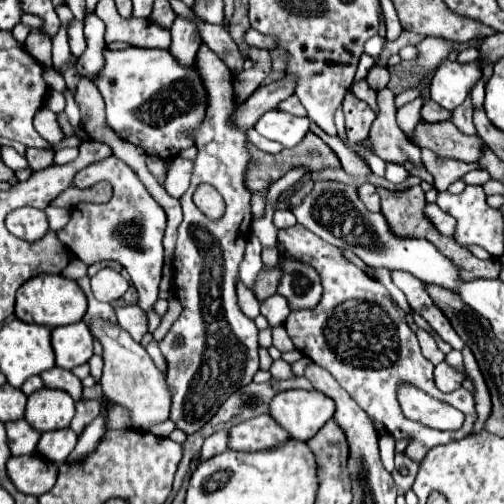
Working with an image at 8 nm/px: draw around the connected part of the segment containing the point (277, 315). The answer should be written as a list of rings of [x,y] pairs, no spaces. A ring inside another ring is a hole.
[[[271,295],[269,299],[265,299],[263,305],[263,317],[269,321],[269,327],[281,327],[285,323],[285,319],[289,317],[289,307],[287,301],[281,295]]]

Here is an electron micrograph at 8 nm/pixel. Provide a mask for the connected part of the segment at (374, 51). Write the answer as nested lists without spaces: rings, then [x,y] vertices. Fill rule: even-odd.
[[[375,35],[365,43],[365,53],[371,57],[377,57],[383,51],[383,45],[385,45],[385,39],[381,35]]]

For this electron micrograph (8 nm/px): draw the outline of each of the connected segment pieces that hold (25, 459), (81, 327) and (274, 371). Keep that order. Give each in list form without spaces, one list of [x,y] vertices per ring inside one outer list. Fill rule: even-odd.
[[[21,455],[7,461],[7,473],[13,485],[27,495],[39,497],[47,493],[57,481],[57,465],[41,455]]]
[[[85,323],[55,327],[51,331],[51,343],[57,367],[63,369],[73,369],[77,365],[83,365],[93,355],[93,337]]]
[[[282,359],[275,360],[269,370],[272,377],[276,379],[289,379],[293,377],[291,366]]]

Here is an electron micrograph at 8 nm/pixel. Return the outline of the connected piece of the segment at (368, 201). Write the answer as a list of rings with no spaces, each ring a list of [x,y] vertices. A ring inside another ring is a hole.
[[[365,183],[357,189],[361,201],[365,203],[365,207],[369,207],[371,211],[381,211],[381,203],[379,203],[379,193],[371,183]]]

